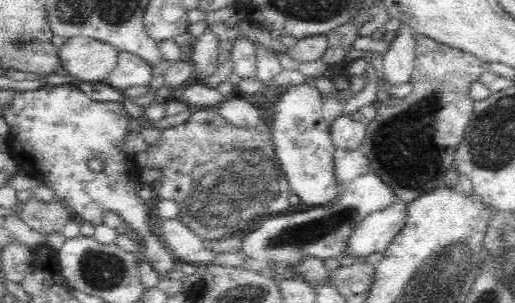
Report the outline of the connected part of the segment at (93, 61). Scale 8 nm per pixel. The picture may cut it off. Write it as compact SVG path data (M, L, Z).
M72 37L59 50L59 63L76 85L106 82L118 65L119 53L110 44L93 37Z

